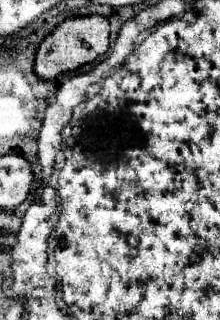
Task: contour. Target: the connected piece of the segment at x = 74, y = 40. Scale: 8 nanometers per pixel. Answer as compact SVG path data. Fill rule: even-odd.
M80 16L80 18L72 18L72 20L64 20L52 34L48 34L44 38L44 42L38 46L36 52L36 64L34 64L34 72L38 78L42 80L54 80L66 72L78 70L82 64L86 62L94 62L98 56L102 56L108 50L110 44L110 24L104 16ZM82 40L86 40L88 44L92 44L90 48L82 46Z

